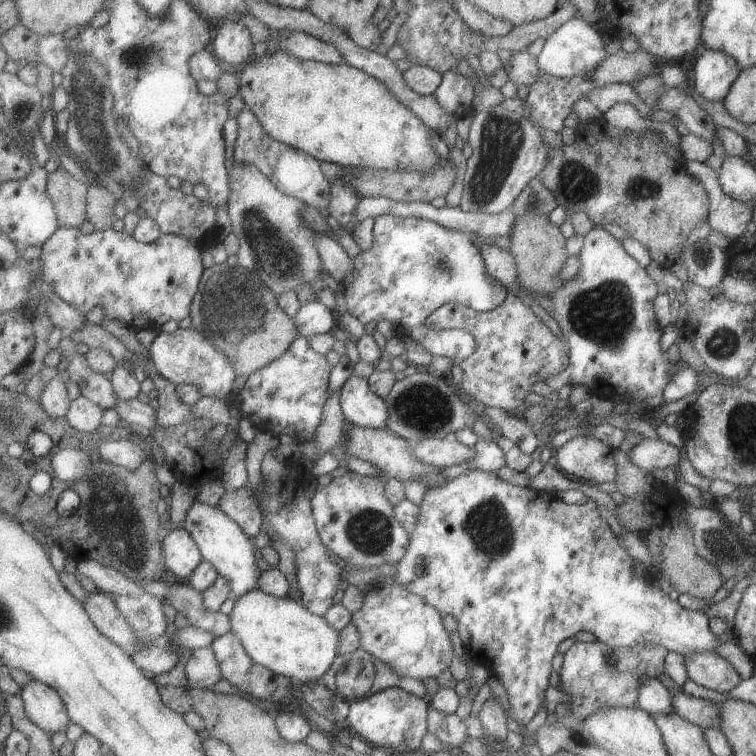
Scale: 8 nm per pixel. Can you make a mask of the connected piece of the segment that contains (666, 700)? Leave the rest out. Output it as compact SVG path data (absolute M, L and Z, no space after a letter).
M646 678L638 688L637 708L652 717L675 713L672 696L673 692L668 691L659 679Z

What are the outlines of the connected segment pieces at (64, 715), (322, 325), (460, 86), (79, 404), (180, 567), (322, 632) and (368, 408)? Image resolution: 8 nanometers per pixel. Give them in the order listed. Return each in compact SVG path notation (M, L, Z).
M34 680L21 688L21 696L31 720L50 735L66 730L73 724L64 699L52 686Z
M314 300L300 308L296 323L300 327L301 335L308 337L335 329L339 326L339 318L336 310Z
M453 68L442 74L440 85L435 89L433 96L444 113L455 118L472 117L476 111L474 80L463 77Z
M81 395L72 401L66 417L78 431L95 433L103 426L103 411L102 406Z
M173 528L164 534L166 566L171 577L189 582L195 569L204 561L204 554L193 535L185 528Z
M257 588L251 593L235 597L235 605L229 615L232 618L232 630L241 637L242 644L245 645L255 662L270 668L275 674L289 677L303 685L310 680L322 681L324 674L340 655L338 652L341 633L330 622L327 622L325 617L316 615L302 602L299 604L297 600L292 600L289 596L276 597Z
M353 375L341 390L340 403L344 415L353 425L369 427L372 429L384 429L387 427L388 411L384 399L377 396L368 385L368 379Z

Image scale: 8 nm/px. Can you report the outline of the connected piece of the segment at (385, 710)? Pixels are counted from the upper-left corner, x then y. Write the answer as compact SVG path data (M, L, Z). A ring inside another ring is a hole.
M389 687L372 695L351 700L348 727L357 731L366 743L392 754L404 754L420 749L420 740L427 733L427 713L429 705L426 699L409 694L409 691Z

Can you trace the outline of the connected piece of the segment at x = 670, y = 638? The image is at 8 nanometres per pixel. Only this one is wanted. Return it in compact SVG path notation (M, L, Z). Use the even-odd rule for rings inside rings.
M474 469L468 474L464 472L455 478L446 480L441 485L427 488L418 509L419 516L415 521L413 532L409 533L411 540L408 542L408 550L397 564L396 573L392 577L393 584L404 586L405 590L424 598L441 615L451 614L453 618L456 618L456 630L463 643L464 652L470 653L477 664L484 666L491 675L498 678L508 696L507 716L517 724L525 726L535 716L537 710L543 707L543 693L548 686L547 678L551 672L551 658L555 656L559 642L576 635L579 631L590 632L597 641L606 644L609 648L654 642L668 651L682 655L703 651L717 654L717 646L720 642L717 640L717 635L714 635L708 627L709 616L701 611L682 608L674 595L667 596L661 590L652 587L648 575L635 578L631 572L633 559L617 544L614 532L600 517L597 505L593 501L582 505L568 505L551 492L539 492L531 487L511 485L499 479L495 472Z

